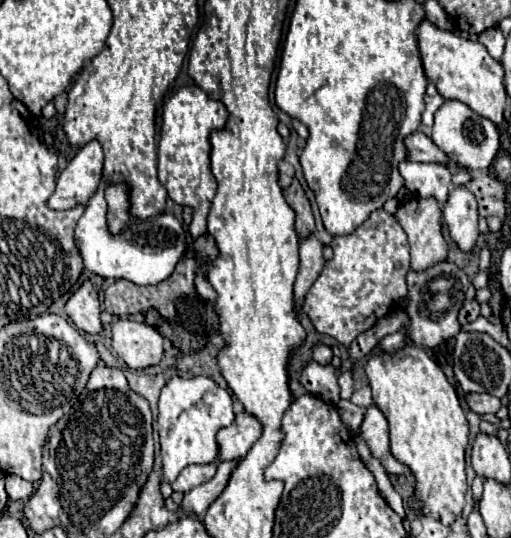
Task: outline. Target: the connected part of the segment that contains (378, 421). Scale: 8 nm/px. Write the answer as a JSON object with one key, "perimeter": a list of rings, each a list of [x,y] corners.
{"perimeter":[[[378,406],[366,408],[364,422],[360,426],[360,436],[366,440],[370,452],[384,464],[388,474],[410,474],[410,470],[400,464],[388,446],[388,422]]]}

